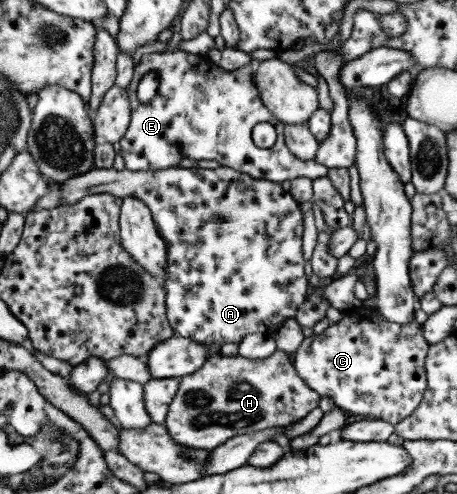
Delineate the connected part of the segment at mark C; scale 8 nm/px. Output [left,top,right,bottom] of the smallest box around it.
[293,313,428,425]

